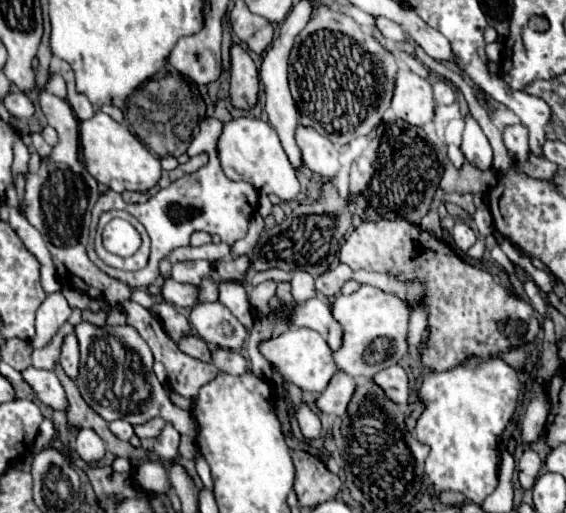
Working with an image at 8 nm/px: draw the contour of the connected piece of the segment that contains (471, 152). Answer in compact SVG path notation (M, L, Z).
M472 114L464 116L466 122L466 130L462 136L462 154L466 156L466 160L474 166L478 166L480 170L490 170L492 168L492 148L488 138L484 136L482 128L478 126L478 122L472 118Z

